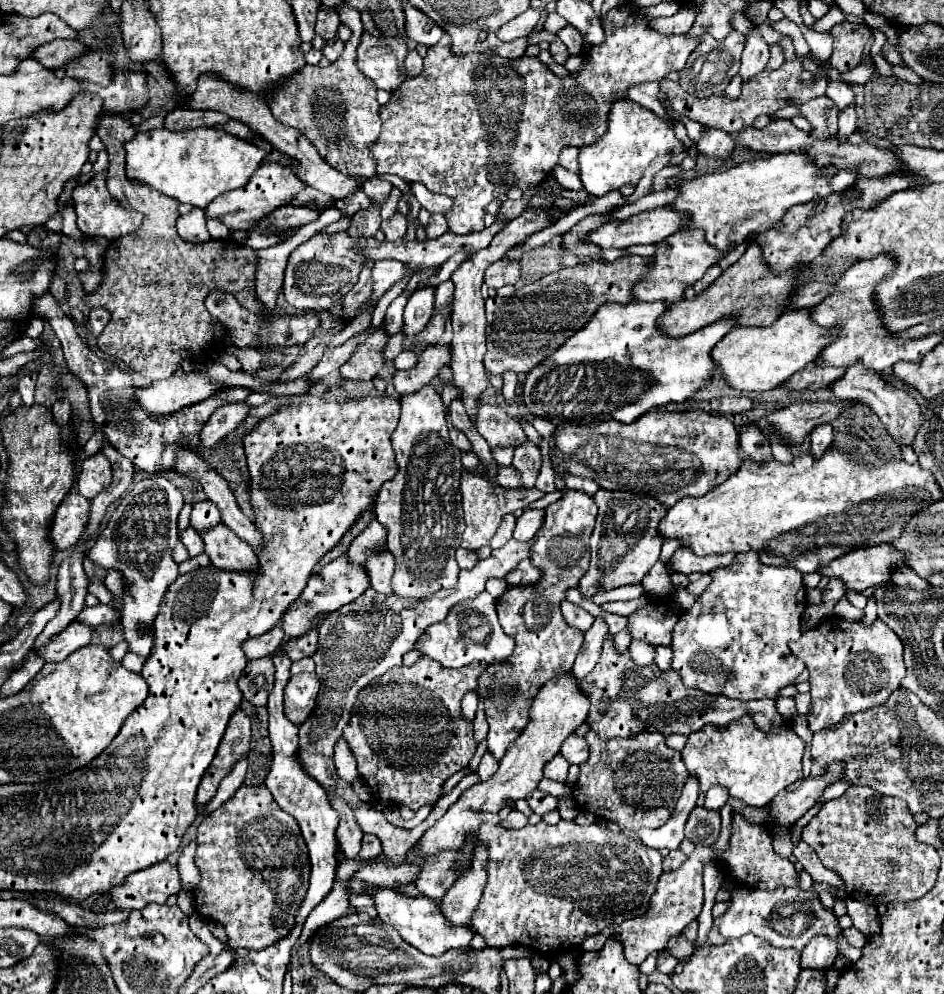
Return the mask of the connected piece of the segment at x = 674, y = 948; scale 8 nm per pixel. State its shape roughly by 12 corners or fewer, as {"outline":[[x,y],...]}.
{"outline":[[676,935],[668,941],[666,951],[680,963],[694,955],[698,943]]}

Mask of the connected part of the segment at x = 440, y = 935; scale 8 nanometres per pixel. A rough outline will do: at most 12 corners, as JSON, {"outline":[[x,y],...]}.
{"outline":[[370,891],[378,917],[406,943],[440,957],[470,947],[438,899]]}

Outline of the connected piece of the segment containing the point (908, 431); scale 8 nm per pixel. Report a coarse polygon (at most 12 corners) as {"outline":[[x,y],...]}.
{"outline":[[850,367],[830,391],[864,401],[896,445],[912,445],[918,403],[876,371]]}

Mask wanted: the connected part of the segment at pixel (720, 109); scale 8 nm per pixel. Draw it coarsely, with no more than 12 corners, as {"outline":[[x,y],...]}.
{"outline":[[800,59],[762,71],[738,99],[692,99],[660,81],[670,109],[708,127],[738,133],[762,113],[826,93],[826,77],[800,83]]}

